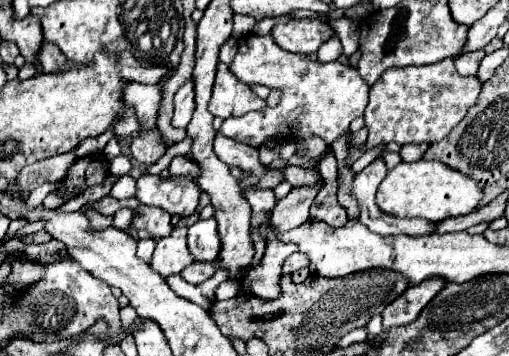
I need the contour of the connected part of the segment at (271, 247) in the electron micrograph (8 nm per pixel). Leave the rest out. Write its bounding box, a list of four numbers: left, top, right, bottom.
[244,234,298,300]

